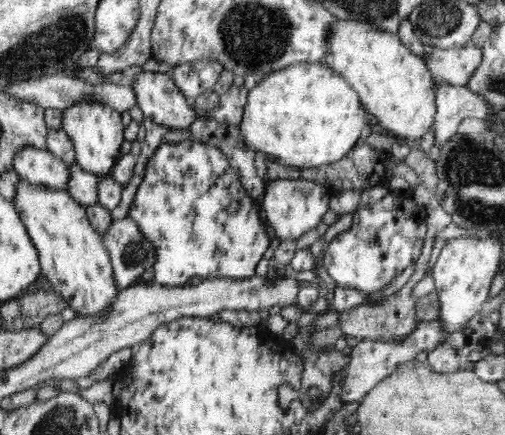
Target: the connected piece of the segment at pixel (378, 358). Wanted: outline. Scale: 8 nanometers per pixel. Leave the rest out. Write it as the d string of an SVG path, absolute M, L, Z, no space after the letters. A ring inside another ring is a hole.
M432 320L418 322L417 328L401 340L392 340L391 342L362 340L352 344L352 352L349 354L350 363L346 369L345 378L340 383L339 399L341 404L359 402L378 382L396 370L400 363L414 359L424 349L426 351L433 350L446 338L445 333L440 330L438 320Z

